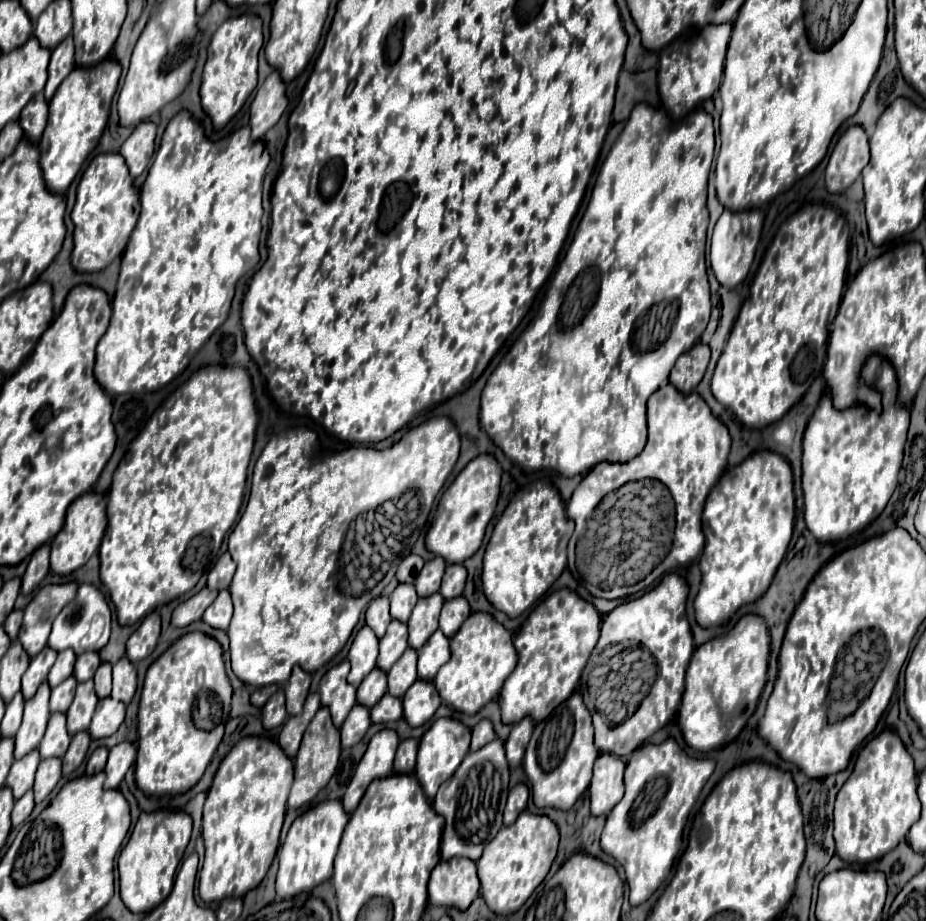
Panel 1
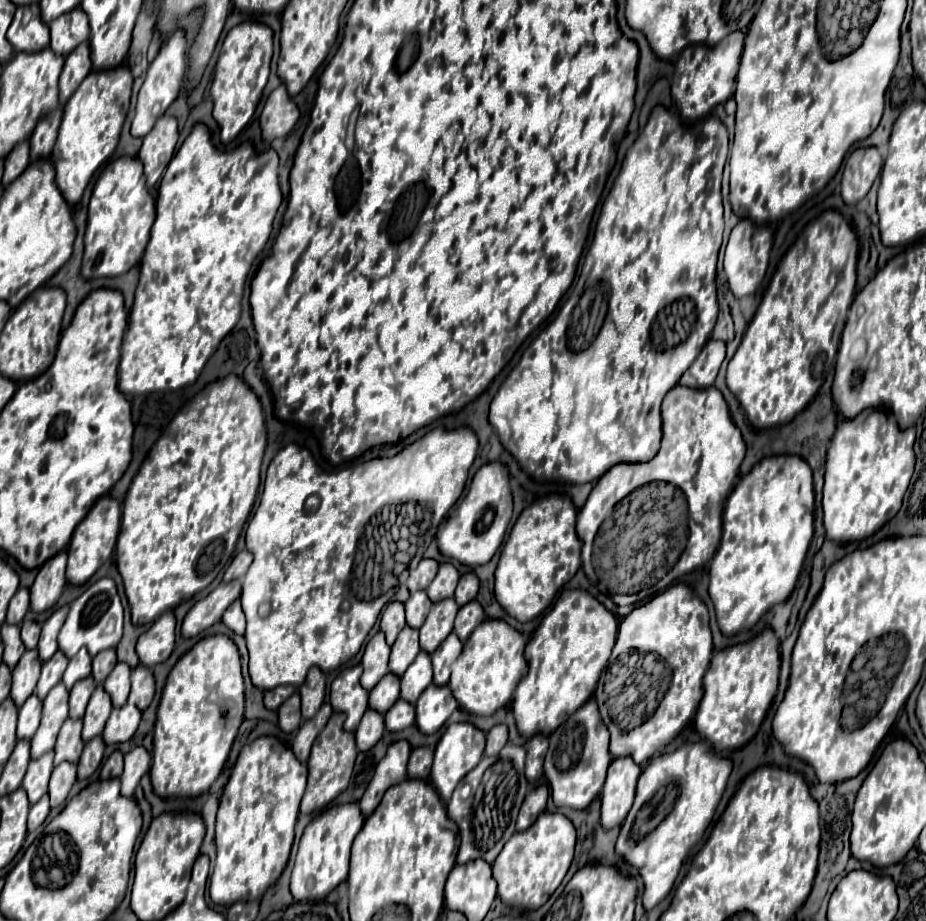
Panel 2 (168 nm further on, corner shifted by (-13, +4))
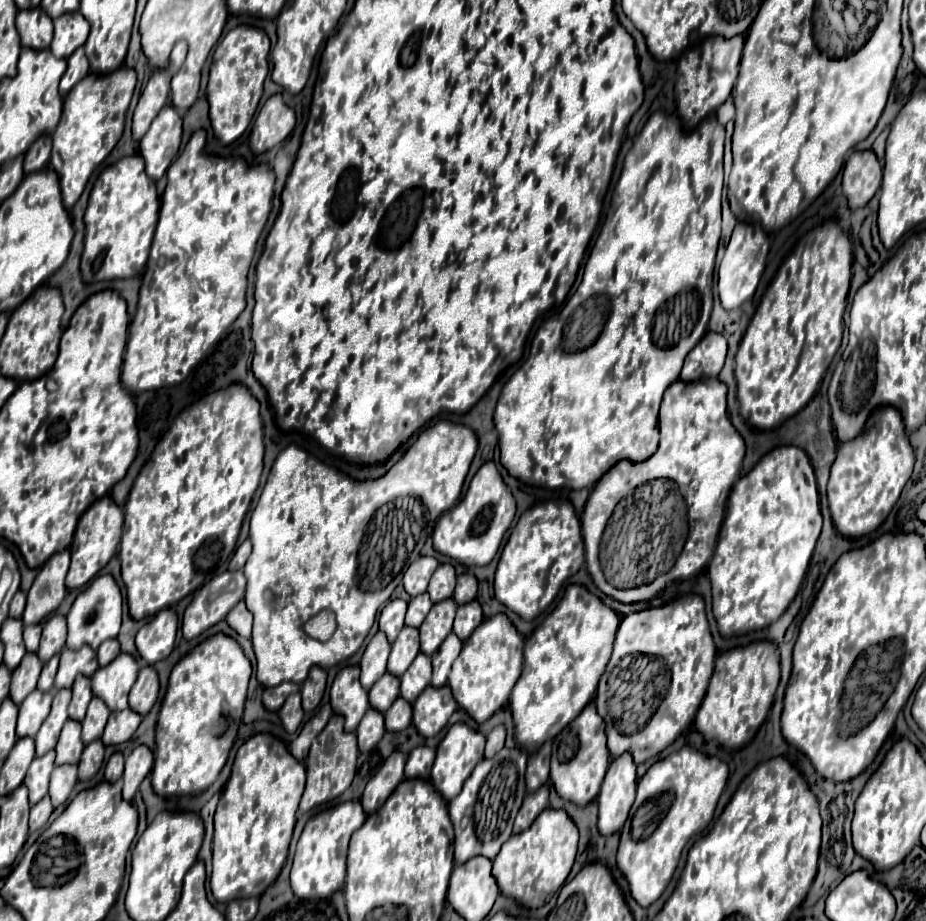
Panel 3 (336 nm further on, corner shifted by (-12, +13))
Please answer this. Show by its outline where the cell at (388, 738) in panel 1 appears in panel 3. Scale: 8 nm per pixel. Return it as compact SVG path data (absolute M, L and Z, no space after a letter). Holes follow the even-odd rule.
M395 750L381 766L381 770L367 782L365 792L361 796L361 806L365 814L373 814L377 808L383 806L385 798L395 790L395 786L405 778L403 768L405 768L405 754Z

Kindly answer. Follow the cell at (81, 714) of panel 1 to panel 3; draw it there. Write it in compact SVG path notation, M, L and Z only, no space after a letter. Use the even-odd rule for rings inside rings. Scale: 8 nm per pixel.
M95 696L89 704L87 716L83 720L83 742L85 744L101 738L107 718L109 718L109 708L105 706L105 702L99 696Z

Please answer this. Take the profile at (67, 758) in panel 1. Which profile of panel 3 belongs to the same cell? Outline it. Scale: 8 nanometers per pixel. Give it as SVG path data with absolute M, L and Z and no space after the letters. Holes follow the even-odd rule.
M93 740L91 744L85 746L79 762L79 780L89 780L97 774L97 770L103 764L103 754L105 754L105 746L101 740Z

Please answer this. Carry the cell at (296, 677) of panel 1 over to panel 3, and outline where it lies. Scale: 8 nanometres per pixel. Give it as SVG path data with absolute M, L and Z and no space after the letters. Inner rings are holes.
M313 666L309 670L307 680L301 684L301 696L303 696L303 710L311 712L319 706L323 692L327 686L327 672L319 666Z

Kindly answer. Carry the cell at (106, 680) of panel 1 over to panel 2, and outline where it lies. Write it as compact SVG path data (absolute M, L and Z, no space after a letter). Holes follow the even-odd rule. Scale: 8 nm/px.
M118 663L106 677L104 689L112 697L112 705L122 707L130 693L130 667L126 663Z

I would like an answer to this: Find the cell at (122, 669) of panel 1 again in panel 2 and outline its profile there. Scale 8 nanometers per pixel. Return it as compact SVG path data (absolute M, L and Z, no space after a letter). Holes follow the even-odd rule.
M142 665L132 669L132 691L130 691L128 701L134 703L140 711L144 711L152 703L154 691L156 691L156 687L154 687L152 671Z

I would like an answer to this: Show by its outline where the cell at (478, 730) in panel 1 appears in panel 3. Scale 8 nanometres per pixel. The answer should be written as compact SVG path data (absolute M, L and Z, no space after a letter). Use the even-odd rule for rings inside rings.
M495 726L489 736L487 736L487 748L485 748L485 758L491 758L493 754L497 754L497 750L501 750L505 744L505 726Z

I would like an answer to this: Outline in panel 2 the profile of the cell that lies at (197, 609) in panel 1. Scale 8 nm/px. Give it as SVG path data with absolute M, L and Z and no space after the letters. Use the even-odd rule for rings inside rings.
M230 581L230 583L220 583L208 597L200 599L184 617L182 623L182 635L196 637L204 629L212 627L222 619L222 613L228 609L232 601L240 597L242 585L240 581Z

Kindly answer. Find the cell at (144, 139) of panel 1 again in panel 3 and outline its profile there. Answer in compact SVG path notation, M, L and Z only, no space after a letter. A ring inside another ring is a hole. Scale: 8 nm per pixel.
M165 106L141 138L139 152L145 158L145 172L149 178L159 180L175 160L181 146L181 126L179 114L171 106Z

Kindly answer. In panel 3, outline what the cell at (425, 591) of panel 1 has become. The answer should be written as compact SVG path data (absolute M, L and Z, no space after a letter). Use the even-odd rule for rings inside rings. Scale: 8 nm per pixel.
M441 564L435 574L431 576L431 582L429 582L429 596L433 598L433 602L441 602L445 598L451 598L453 596L453 588L455 588L455 568L451 564Z

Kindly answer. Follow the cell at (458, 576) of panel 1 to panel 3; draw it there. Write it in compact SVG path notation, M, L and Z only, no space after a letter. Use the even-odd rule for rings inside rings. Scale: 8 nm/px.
M461 574L457 578L457 588L453 592L453 600L457 604L465 604L471 602L477 596L477 578L473 574Z

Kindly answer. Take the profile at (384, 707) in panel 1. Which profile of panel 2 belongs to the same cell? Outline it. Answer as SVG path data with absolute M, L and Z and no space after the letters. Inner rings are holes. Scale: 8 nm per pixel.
M398 699L388 709L388 713L384 713L384 719L386 719L388 731L402 731L402 729L414 725L414 707L408 701Z

